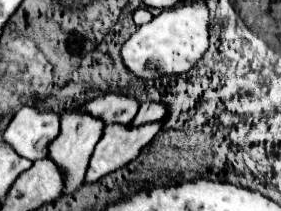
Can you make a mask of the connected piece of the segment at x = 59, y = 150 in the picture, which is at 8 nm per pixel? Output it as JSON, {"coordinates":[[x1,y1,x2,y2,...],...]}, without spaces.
{"coordinates":[[79,107,61,113,61,133,51,143,49,157,55,157,55,161,59,161,69,173,67,189,63,193,71,193,79,181,85,181,89,157,103,135,103,129,103,119,91,117,89,113,79,111]]}

